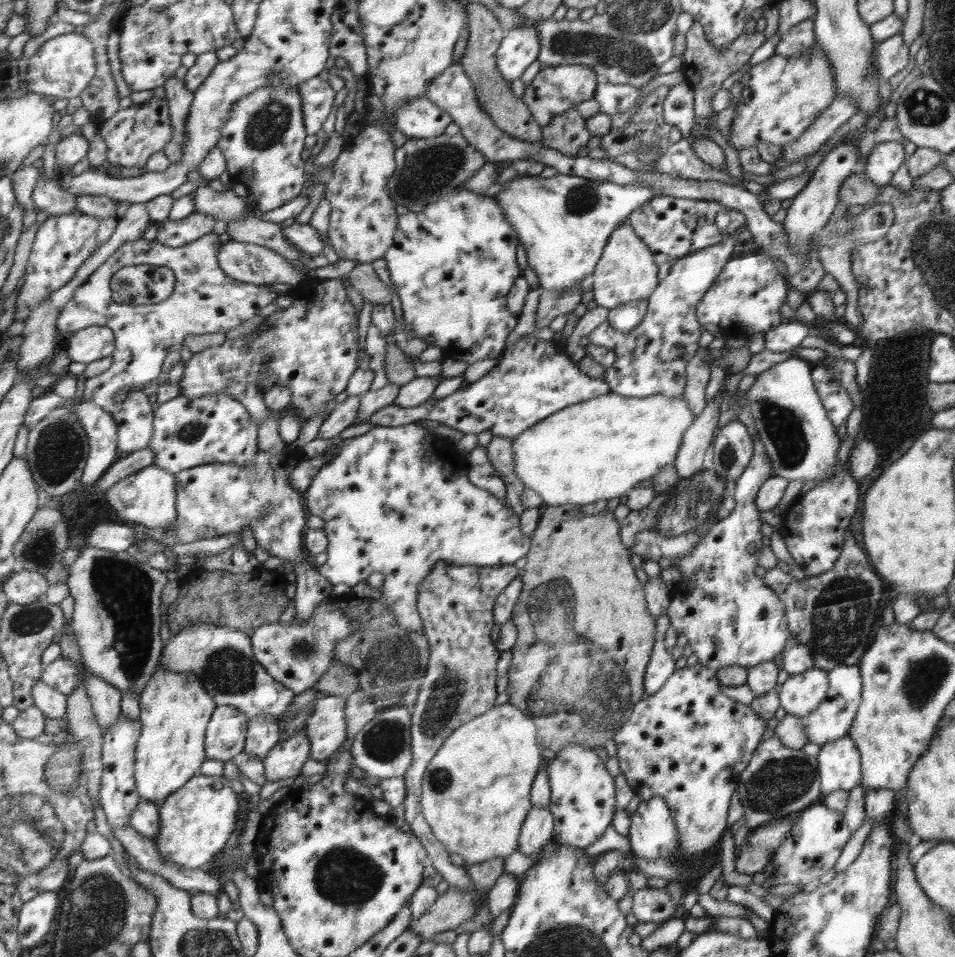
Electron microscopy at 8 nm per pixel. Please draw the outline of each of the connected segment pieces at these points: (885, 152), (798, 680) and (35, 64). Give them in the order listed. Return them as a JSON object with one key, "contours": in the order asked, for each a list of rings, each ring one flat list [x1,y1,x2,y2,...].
{"contours":[[[888,141,877,144,864,160,862,172,876,184,885,185,892,180,896,170,906,162,903,142]],[[810,668,802,674,790,674,787,680,780,684,779,705,784,708,787,714,805,718,820,706,826,698,826,688,828,686,828,676,826,670,822,668]],[[73,32,52,38,29,60,26,86,30,92,52,95,59,99,80,97,98,74,96,54,96,46,84,33]]]}

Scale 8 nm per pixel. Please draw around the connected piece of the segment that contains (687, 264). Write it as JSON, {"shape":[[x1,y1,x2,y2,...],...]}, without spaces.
{"shape":[[746,224,723,243,676,259,669,270,669,275,660,281,654,294,647,300,646,314,638,326,634,326,628,332,620,332,619,329,613,329,606,321,588,335,592,344,610,348,616,353,616,362,604,372,604,380,609,384,612,393,628,398,656,395,668,398,683,396,686,365,696,355,698,338,702,334,698,324,698,314,694,314,694,308,698,308,703,296,722,274,723,268,732,258,738,235,745,229]]}

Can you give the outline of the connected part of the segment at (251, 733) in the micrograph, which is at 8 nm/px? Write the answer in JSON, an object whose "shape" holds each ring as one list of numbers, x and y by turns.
{"shape":[[258,715,250,719,248,728,247,748,248,753,254,753,264,760,268,751,280,742,280,732,277,721,272,715]]}

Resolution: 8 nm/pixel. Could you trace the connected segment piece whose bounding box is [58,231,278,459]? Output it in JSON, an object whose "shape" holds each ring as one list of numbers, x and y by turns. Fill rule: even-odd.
{"shape":[[212,231,212,234,180,248,168,247,158,239,150,241,142,238,127,242,98,271,90,276,90,280,84,286,78,288,74,298,64,307,60,319,58,319,58,328,62,333,68,332,68,334,75,335,78,331,83,331,85,328,96,325,108,326,115,330,118,348,114,354,114,364,106,372,87,380,84,396,101,407,108,409,108,412,115,416,117,423,120,425,119,448,122,454,119,459,124,459,128,454,137,450,144,450,152,445,152,438,156,434,155,415,146,408,145,404,132,404,131,399,136,394,143,394,146,386,150,382,154,382,156,378,159,378,160,374,164,372,166,358,174,350,180,352,186,344,186,338,192,336,192,334,214,334,214,332,224,332,226,334,226,332,230,332,233,328,238,328,240,324,244,324,246,320,258,314,260,308,274,302,274,299,278,296,276,291,270,290,264,285,256,285,254,282,242,282,230,276,224,270,223,265,220,264,219,257,225,239,226,236],[141,264,158,264,158,266,172,268,177,275,178,282,175,294,170,296,168,300,160,302,160,304,136,305,118,302,115,299,113,289,114,275,123,268],[122,390,130,390,133,394,131,397,126,397,124,401,118,402,116,398,118,398,118,394]]}

